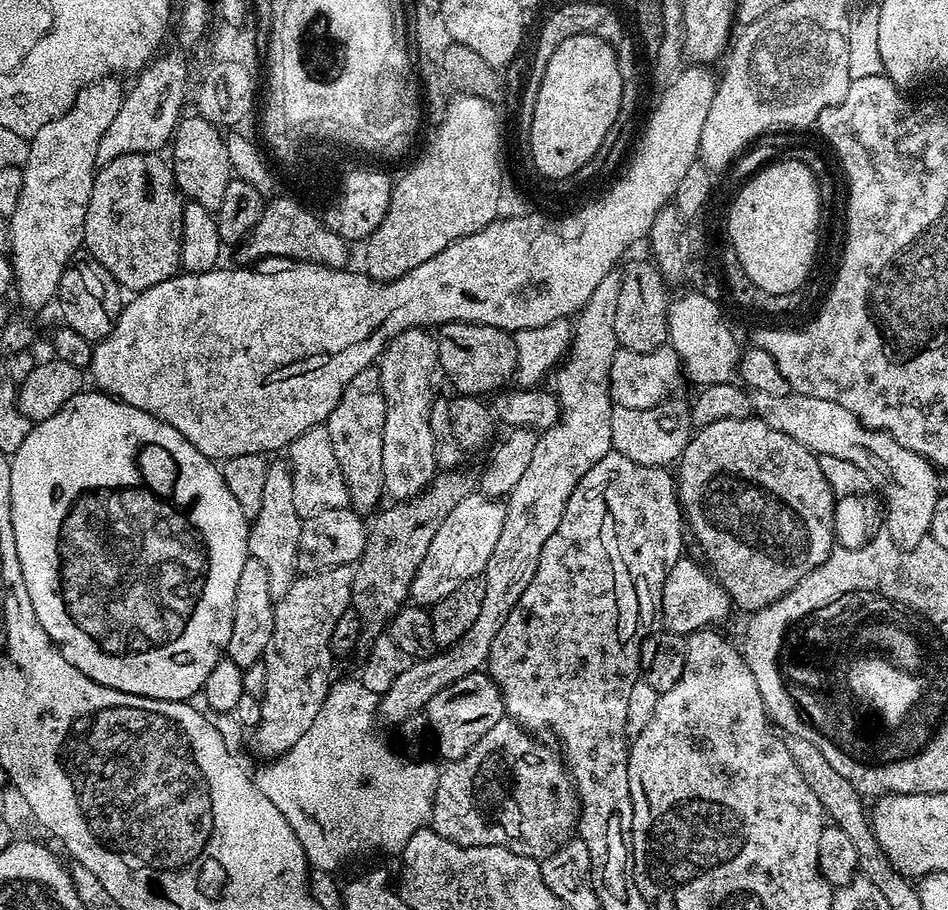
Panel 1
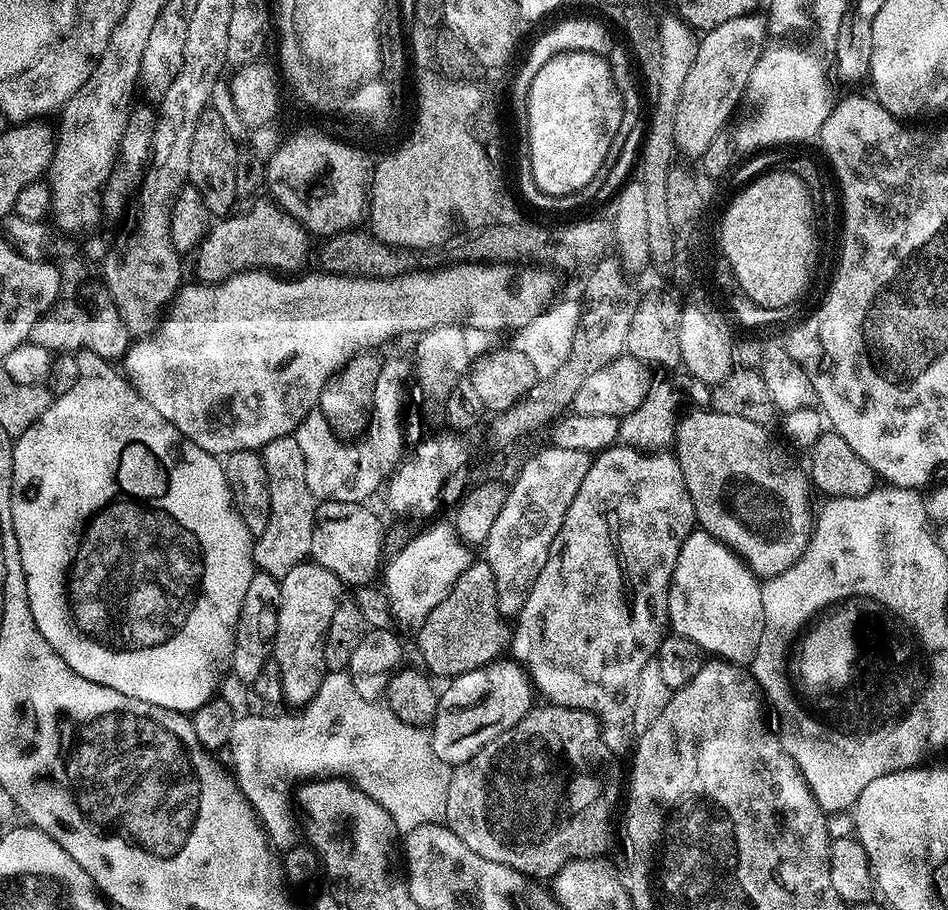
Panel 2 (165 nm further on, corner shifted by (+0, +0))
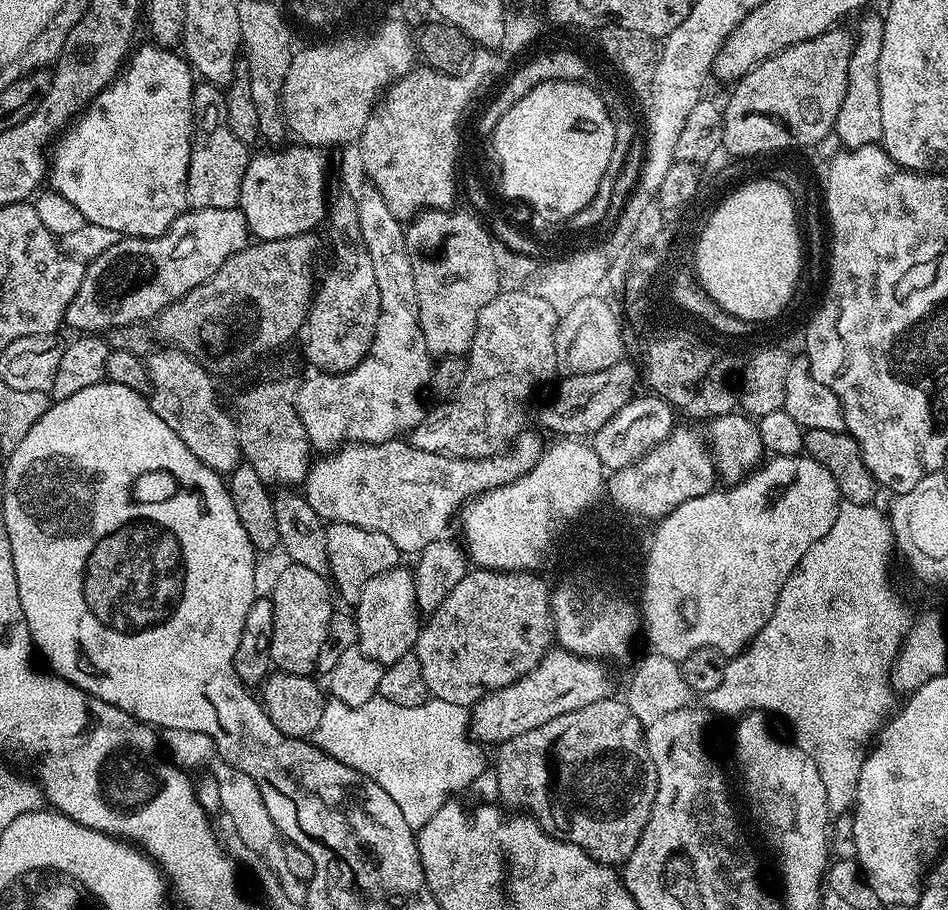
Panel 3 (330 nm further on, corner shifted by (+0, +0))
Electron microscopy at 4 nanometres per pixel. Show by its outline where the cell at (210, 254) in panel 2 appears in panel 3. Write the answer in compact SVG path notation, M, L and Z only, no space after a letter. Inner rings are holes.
M192 208L185 210L158 237L126 236L118 241L106 254L98 254L98 258L85 267L82 286L78 286L78 294L74 294L74 302L66 306L64 324L77 328L80 334L107 333L107 328L127 329L133 324L151 321L163 308L169 308L190 294L202 282L206 282L234 254L247 248L250 243L250 233L246 226L246 218L235 208Z

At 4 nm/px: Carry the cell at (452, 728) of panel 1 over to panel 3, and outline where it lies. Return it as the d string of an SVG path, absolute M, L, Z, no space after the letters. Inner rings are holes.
M559 646L549 648L530 674L497 692L488 693L474 705L470 712L471 735L485 745L499 746L562 714L582 710L582 706L590 706L590 702L609 699L613 695L612 676L604 668L607 667L601 661L591 660L589 656L579 656Z

